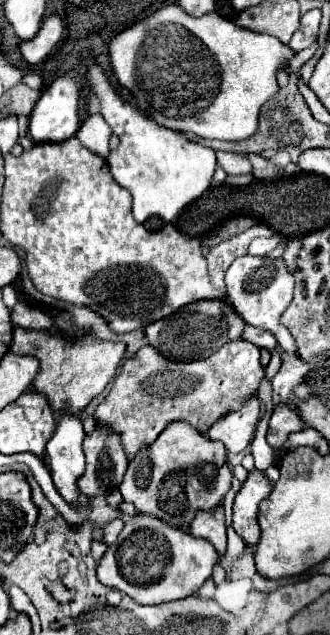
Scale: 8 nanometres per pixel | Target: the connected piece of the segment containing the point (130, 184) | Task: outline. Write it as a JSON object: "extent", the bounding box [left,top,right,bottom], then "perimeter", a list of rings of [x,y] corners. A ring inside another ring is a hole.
{"extent":[82,54,216,222],"perimeter":[[[82,54],[82,60],[86,62],[90,92],[100,98],[102,116],[110,124],[112,132],[120,138],[118,148],[108,156],[108,166],[114,180],[130,190],[134,218],[144,222],[150,216],[160,216],[166,222],[172,222],[188,204],[192,204],[210,188],[216,170],[214,150],[186,140],[180,132],[154,124],[154,120],[146,118],[136,106],[126,104],[112,90],[106,74],[94,64],[90,54]]]}

